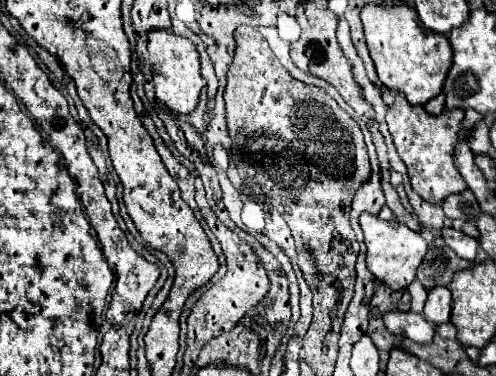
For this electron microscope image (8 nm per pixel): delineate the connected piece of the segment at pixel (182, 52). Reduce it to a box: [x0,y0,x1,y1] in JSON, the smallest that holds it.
[148,30,206,114]

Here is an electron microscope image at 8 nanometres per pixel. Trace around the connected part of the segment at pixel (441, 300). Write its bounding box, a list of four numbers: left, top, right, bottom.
[424,286,452,326]

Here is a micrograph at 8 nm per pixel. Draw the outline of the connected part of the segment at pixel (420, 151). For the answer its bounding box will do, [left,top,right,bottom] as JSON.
[386,94,467,204]

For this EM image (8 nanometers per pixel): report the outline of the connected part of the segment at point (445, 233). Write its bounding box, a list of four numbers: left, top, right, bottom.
[442,228,478,260]

